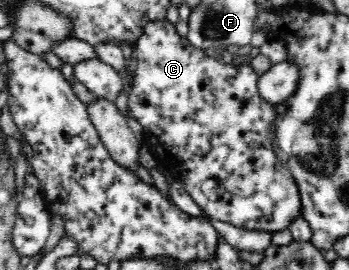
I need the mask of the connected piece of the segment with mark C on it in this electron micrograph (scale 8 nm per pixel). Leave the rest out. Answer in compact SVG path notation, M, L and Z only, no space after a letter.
M167 18L142 24L134 54L138 69L128 89L127 111L142 125L144 140L152 145L162 169L170 167L180 175L184 191L203 215L234 227L265 232L286 229L301 215L298 186L274 150L275 104L260 96L259 75L250 64L220 63L194 47Z

